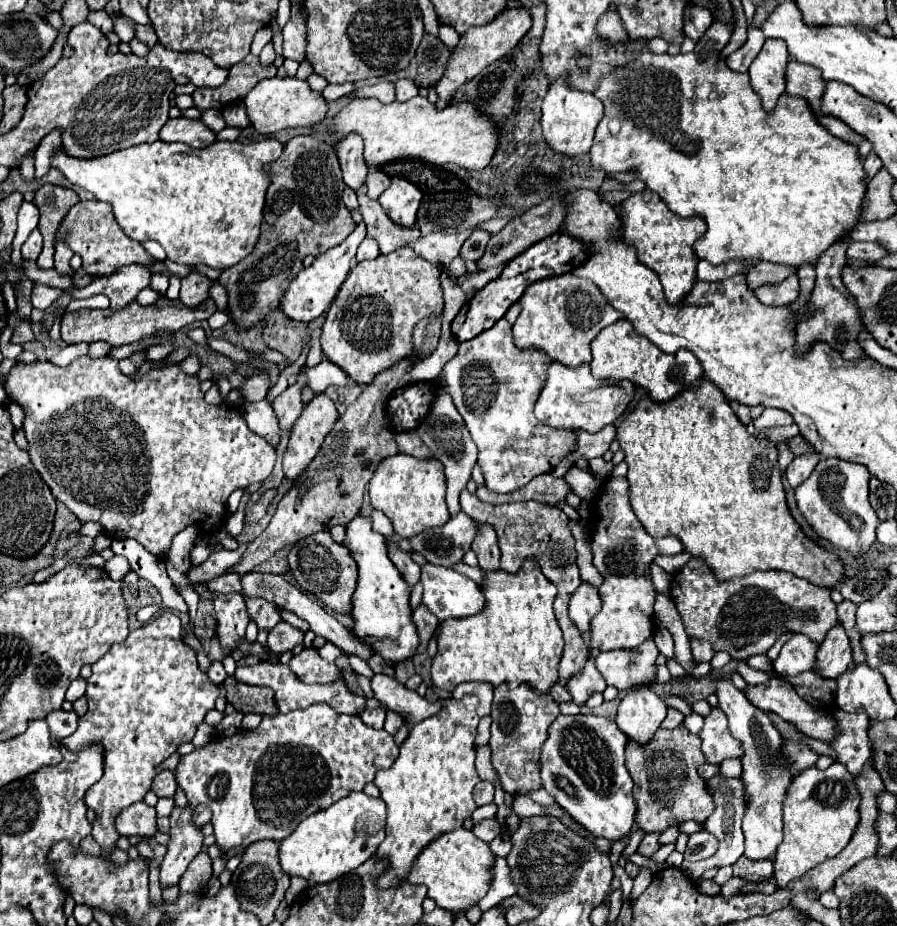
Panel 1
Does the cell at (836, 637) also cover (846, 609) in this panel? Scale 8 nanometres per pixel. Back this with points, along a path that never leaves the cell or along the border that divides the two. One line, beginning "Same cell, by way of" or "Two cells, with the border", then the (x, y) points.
Two cells, with the border (819, 644), (825, 639), (826, 633), (840, 622), (844, 629), (847, 629), (853, 641), (853, 663)

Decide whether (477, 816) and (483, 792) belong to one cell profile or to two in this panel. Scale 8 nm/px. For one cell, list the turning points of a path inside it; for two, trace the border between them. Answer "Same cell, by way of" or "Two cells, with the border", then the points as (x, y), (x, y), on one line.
Two cells, with the border (477, 806), (484, 806), (490, 804), (493, 801)

